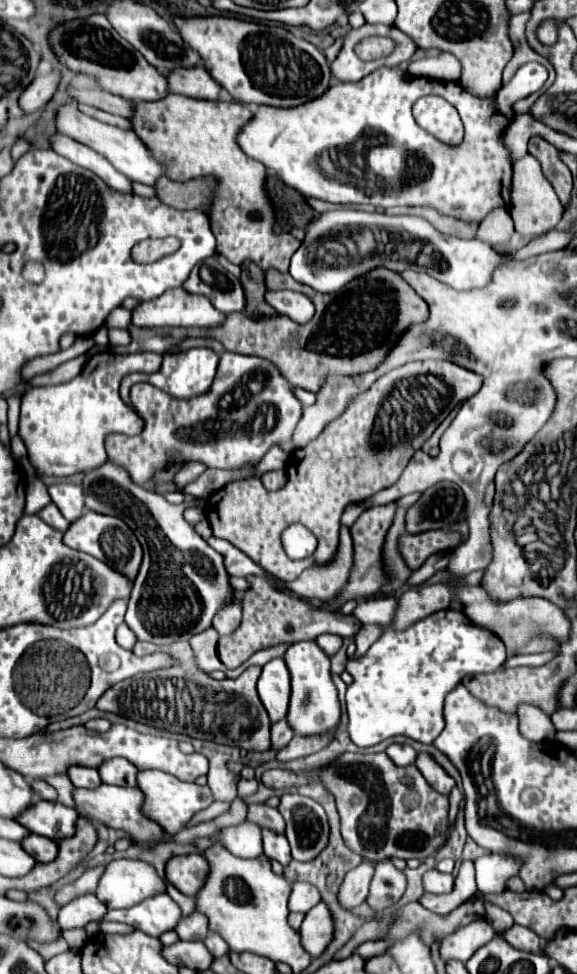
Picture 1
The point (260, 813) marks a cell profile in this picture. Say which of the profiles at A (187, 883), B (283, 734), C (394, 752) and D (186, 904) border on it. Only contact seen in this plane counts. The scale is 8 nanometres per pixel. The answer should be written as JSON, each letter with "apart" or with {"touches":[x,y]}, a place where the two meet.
{"A":"apart","B":"apart","C":"apart","D":"apart"}

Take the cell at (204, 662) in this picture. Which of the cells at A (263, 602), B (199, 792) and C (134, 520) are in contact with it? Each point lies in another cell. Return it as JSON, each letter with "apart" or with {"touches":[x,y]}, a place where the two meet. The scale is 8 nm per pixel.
{"A":{"touches":[218,654]},"B":"apart","C":{"touches":[200,632]}}

